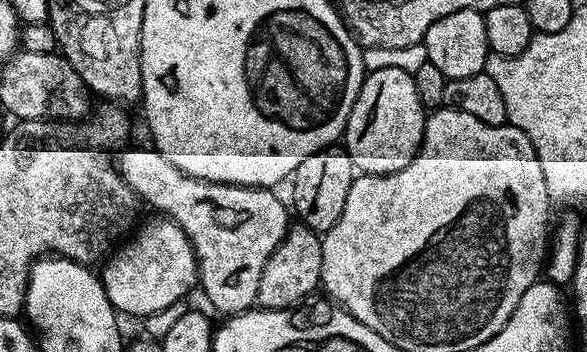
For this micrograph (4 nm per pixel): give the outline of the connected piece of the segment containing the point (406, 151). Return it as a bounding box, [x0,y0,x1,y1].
[344,66,427,174]

